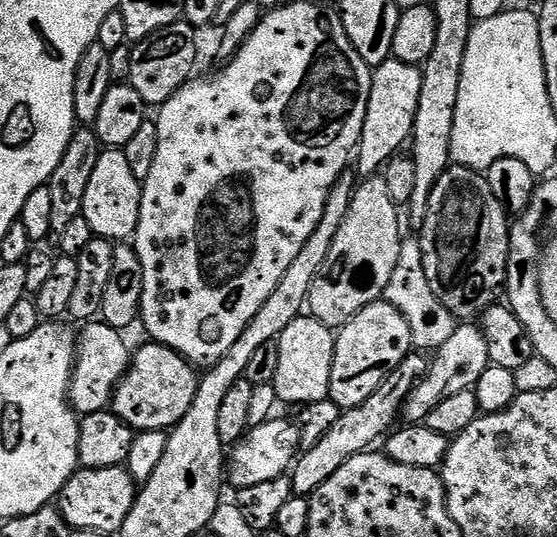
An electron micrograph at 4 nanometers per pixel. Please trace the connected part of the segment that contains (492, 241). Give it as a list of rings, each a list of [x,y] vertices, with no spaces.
[[[450,164],[450,169],[438,179],[429,193],[429,206],[425,209],[425,226],[419,231],[423,268],[427,279],[440,290],[441,302],[456,315],[473,313],[477,305],[472,299],[476,293],[489,293],[506,284],[509,275],[509,235],[511,217],[500,199],[489,186],[488,176],[465,165]]]

